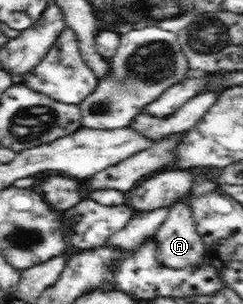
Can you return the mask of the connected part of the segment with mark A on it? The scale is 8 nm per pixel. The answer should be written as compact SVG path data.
M175 201L170 206L169 217L163 227L157 230L157 258L170 269L185 269L185 267L201 267L207 263L204 255L205 244L199 233L196 233L192 210L185 202Z

